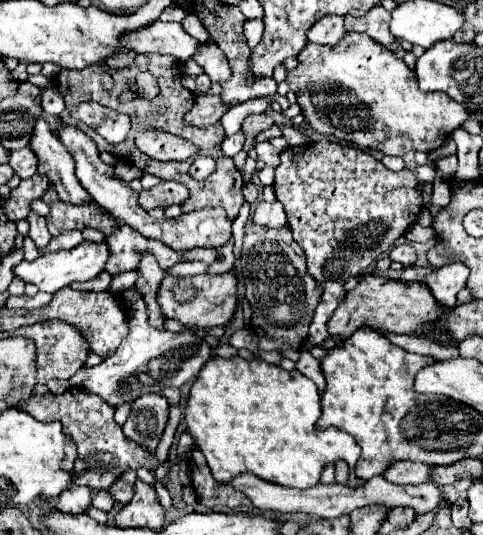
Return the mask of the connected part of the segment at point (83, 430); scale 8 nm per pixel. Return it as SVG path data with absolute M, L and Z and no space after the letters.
M64 391L62 395L54 393L44 393L44 395L34 395L32 403L22 403L20 409L26 409L32 413L36 421L42 423L52 423L60 421L62 431L68 439L74 441L78 449L78 459L74 461L74 477L72 485L86 485L90 489L110 489L110 485L128 469L150 469L154 471L158 465L162 465L168 459L168 449L172 447L176 429L182 421L182 411L178 405L170 407L170 419L168 427L164 431L164 439L160 441L160 447L156 449L156 455L148 455L136 441L128 439L122 433L122 427L114 421L114 407L108 407L102 403L102 399L96 399L96 395L84 395L84 391Z

